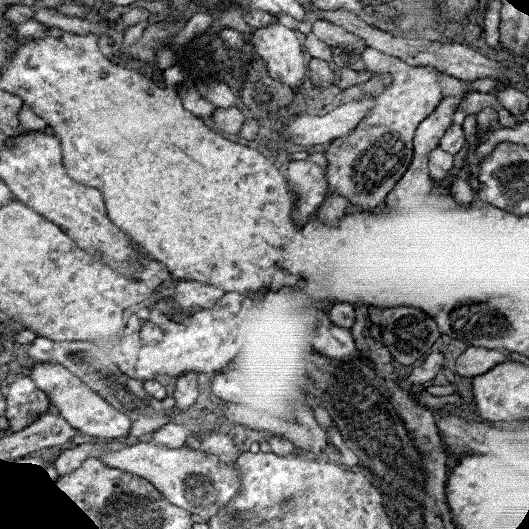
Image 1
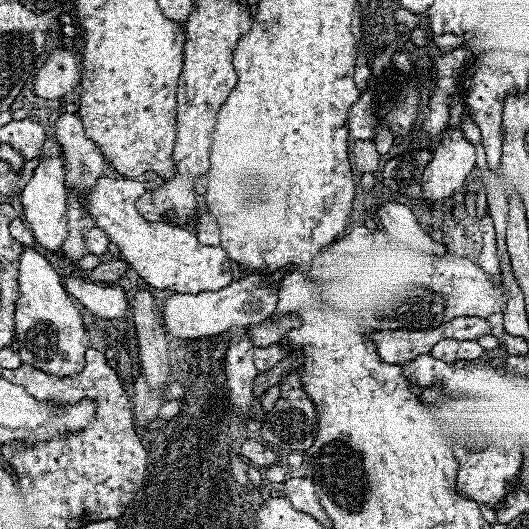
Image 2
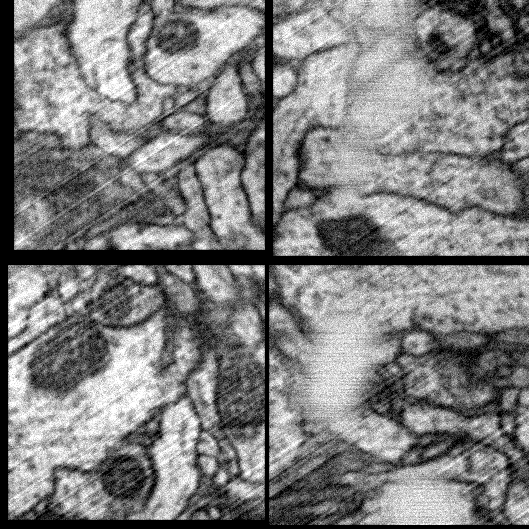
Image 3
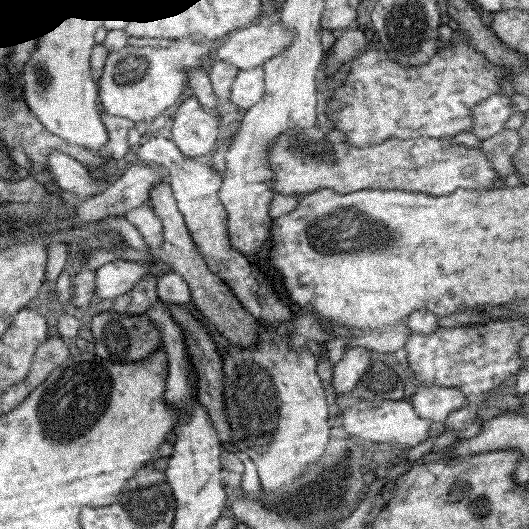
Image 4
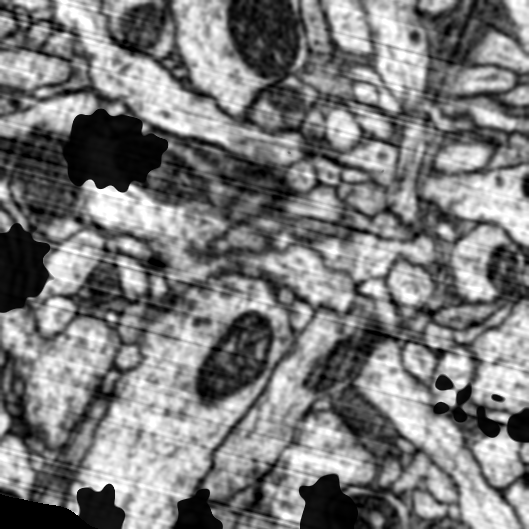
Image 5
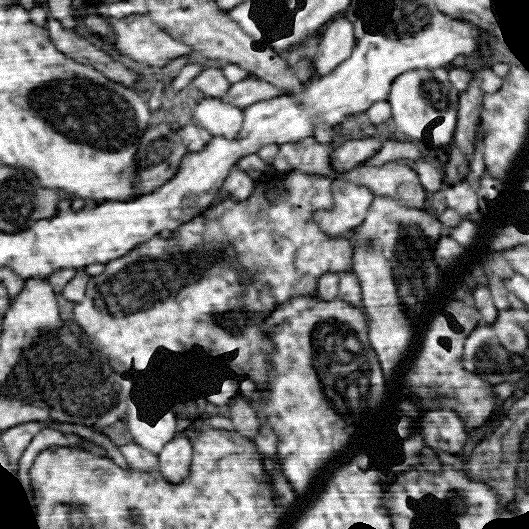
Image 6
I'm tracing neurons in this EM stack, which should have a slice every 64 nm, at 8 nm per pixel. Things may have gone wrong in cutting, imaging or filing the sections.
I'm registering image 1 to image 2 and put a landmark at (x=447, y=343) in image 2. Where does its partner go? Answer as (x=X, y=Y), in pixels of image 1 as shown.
(x=431, y=156)

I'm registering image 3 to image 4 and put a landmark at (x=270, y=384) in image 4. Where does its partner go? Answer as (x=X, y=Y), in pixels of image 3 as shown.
(x=260, y=374)

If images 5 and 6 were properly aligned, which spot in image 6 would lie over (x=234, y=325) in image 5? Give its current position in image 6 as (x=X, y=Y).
(x=313, y=342)

